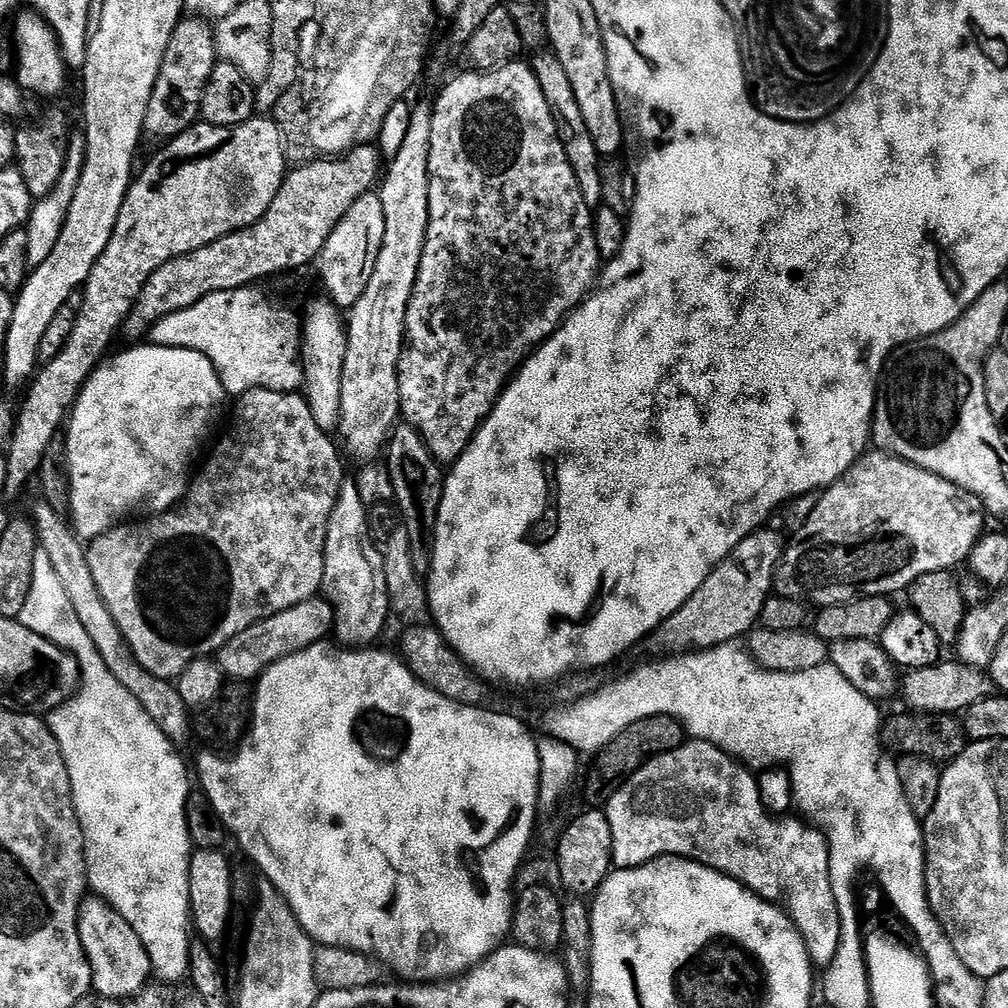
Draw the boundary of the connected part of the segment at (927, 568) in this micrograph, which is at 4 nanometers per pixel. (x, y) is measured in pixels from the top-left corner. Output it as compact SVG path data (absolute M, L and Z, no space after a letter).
M872 450L861 456L854 467L841 480L824 489L818 497L817 505L814 506L813 513L809 516L812 519L812 524L805 522L806 527L816 528L816 532L812 532L812 536L808 536L808 540L824 540L824 548L828 548L828 552L836 552L836 548L840 548L840 556L844 556L844 552L848 552L848 556L856 556L856 564L860 564L860 568L856 568L856 572L852 572L852 568L844 568L844 572L848 572L848 576L856 576L856 580L864 580L864 584L868 584L869 596L891 597L892 592L903 593L918 578L922 578L922 574L947 572L955 569L955 564L960 564L963 560L965 563L971 557L977 542L986 532L986 529L984 529L985 513L979 507L976 507L977 509L972 508L973 501L959 488L954 487L950 482L946 482L942 477L930 474L926 470L922 470L905 460L900 460L897 456L883 450Z

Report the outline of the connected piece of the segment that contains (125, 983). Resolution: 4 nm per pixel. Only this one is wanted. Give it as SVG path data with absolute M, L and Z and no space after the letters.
M99 898L85 899L80 905L78 934L90 962L95 995L124 1002L138 995L144 985L153 979L152 963L144 944L126 918L122 918L122 914L118 914L111 904Z

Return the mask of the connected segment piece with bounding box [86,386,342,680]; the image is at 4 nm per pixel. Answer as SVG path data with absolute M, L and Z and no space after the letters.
M268 387L254 388L239 397L239 401L244 404L260 404L260 416L242 416L235 413L235 425L225 434L224 441L216 449L214 449L215 447L211 449L212 457L210 457L210 452L202 464L204 473L200 477L197 475L191 481L188 495L184 497L179 506L173 508L171 512L162 512L137 523L140 524L137 528L113 528L111 532L91 541L90 547L87 549L86 555L92 577L110 614L118 622L118 626L124 624L122 634L128 632L127 636L132 636L131 642L128 643L129 646L136 644L136 649L132 653L135 655L140 652L136 661L140 663L141 660L144 660L141 666L148 664L145 669L163 680L179 677L189 664L201 658L211 657L211 652L212 655L219 653L220 648L226 646L226 642L230 642L236 637L236 628L246 630L257 624L258 621L277 616L279 612L285 612L304 604L321 591L324 582L324 547L328 537L328 523L336 501L342 496L342 492L340 492L340 456L336 453L331 438L328 437L331 435L318 426L318 422L312 416L312 411L308 408L308 401L303 395L289 394L280 390L277 391L276 396L275 390Z

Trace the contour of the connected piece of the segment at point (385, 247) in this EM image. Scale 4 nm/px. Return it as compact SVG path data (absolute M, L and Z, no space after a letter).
M426 108L415 109L406 130L405 141L398 154L389 161L390 168L388 170L387 167L378 190L382 202L384 237L378 262L374 266L374 278L370 278L366 294L362 294L362 298L346 316L348 349L342 370L340 424L349 442L360 444L364 452L374 451L376 444L383 445L393 435L397 427L396 420L398 424L401 419L396 374L402 359L402 345L406 340L404 319L416 285L428 229L431 129L431 111Z

